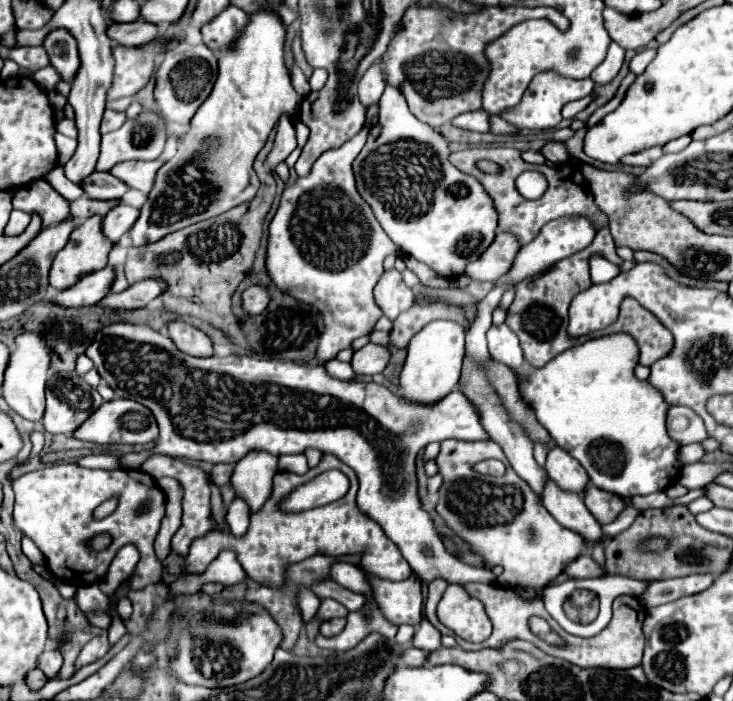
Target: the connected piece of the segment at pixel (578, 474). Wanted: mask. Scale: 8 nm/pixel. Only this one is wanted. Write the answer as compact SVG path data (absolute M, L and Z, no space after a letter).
M554 448L548 454L548 460L546 460L544 468L546 468L550 480L556 482L556 486L560 490L564 490L564 492L572 492L572 494L584 496L586 488L590 486L586 470L578 464L578 460L574 460L562 448Z

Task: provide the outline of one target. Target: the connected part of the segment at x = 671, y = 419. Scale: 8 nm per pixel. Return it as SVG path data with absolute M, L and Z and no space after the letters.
M682 406L668 408L666 428L670 438L678 444L692 444L708 438L702 418L696 416L690 408L682 408Z

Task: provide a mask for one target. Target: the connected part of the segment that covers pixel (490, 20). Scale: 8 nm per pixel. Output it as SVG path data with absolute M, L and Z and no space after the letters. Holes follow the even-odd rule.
M410 6L400 22L400 32L390 40L388 50L378 58L384 66L388 84L396 84L408 98L410 112L424 124L440 128L462 112L482 106L480 92L490 72L484 58L484 46L496 40L514 24L530 18L548 18L560 30L568 30L570 22L554 8L516 8L490 6L468 16L454 16L448 10L432 10ZM450 94L450 96L438 96Z

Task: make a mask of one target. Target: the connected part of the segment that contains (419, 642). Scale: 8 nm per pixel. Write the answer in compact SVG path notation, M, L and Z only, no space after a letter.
M424 618L418 626L416 626L416 634L412 638L414 648L420 648L424 652L432 652L436 648L440 648L440 632Z

